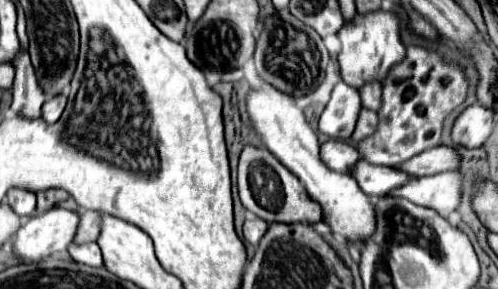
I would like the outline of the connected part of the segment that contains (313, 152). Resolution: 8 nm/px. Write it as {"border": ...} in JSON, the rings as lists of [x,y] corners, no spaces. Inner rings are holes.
{"border":[[[262,81],[260,87],[252,85],[246,95],[246,111],[254,131],[258,133],[262,145],[286,167],[290,169],[318,203],[324,203],[324,211],[328,211],[328,227],[334,235],[342,235],[346,241],[362,243],[368,233],[374,229],[374,211],[368,195],[362,193],[358,183],[348,175],[336,175],[328,171],[324,163],[320,163],[320,143],[316,133],[304,119],[304,111],[298,109],[296,99],[284,91],[278,91],[274,85]]]}

